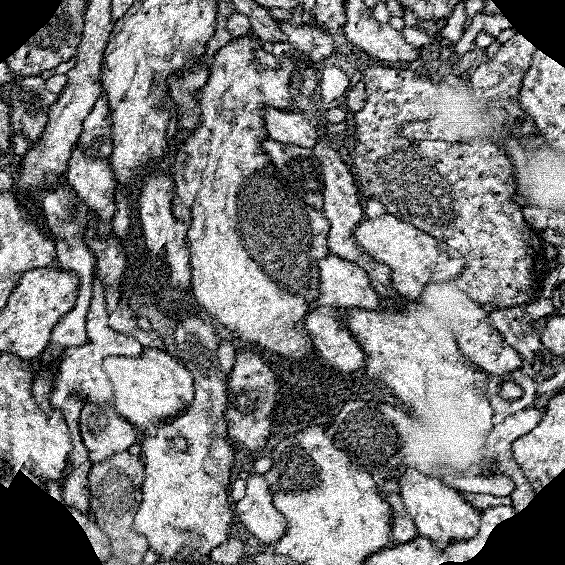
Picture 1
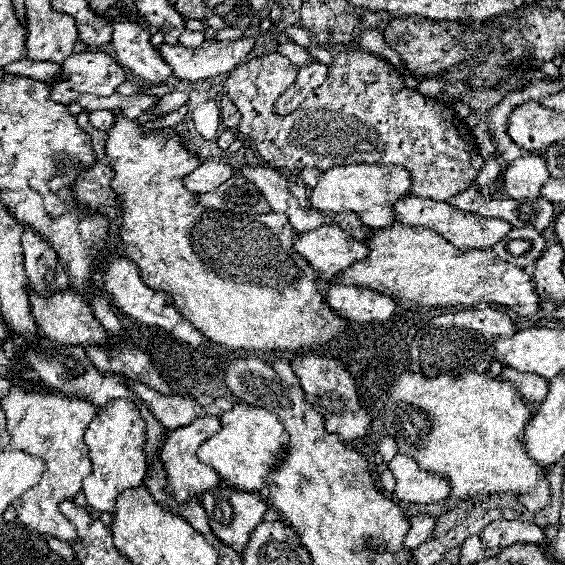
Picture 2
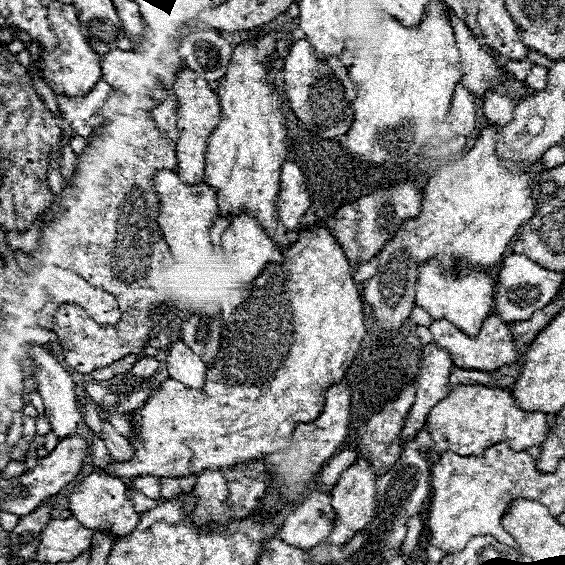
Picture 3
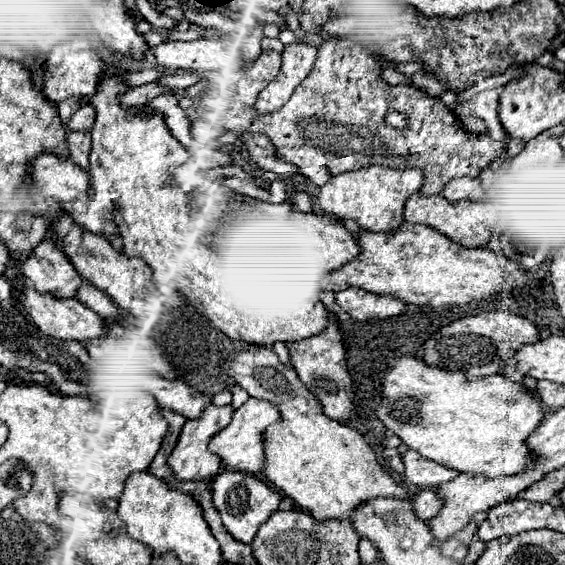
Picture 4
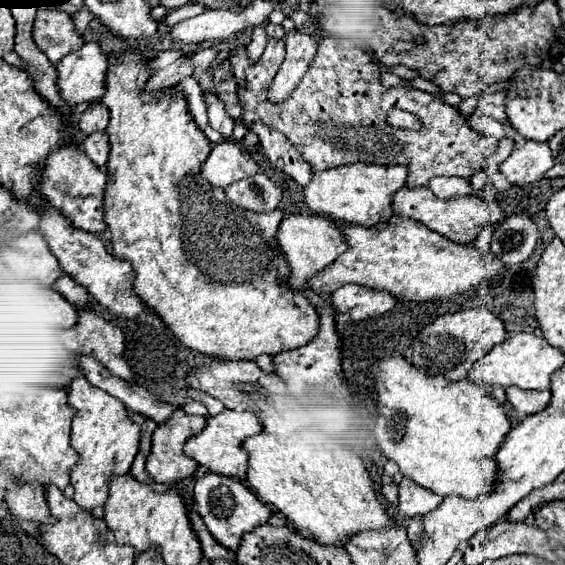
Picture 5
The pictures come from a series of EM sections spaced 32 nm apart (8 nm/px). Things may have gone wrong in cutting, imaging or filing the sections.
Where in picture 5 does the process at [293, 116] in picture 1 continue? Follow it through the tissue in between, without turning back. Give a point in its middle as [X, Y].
[226, 163]

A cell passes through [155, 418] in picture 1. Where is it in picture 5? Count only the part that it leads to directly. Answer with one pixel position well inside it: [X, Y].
[218, 450]

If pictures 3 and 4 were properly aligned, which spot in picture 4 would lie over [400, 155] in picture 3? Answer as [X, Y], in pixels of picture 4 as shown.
[390, 410]

